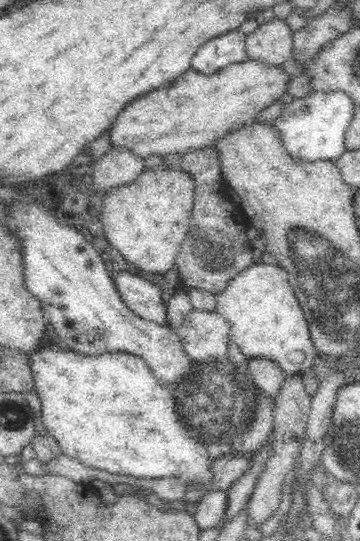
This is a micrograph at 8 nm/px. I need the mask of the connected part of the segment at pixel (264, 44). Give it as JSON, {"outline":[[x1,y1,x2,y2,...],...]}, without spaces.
{"outline":[[276,16,268,22,259,24,246,39,249,57,283,64,293,55,294,33,285,20,280,20]]}

